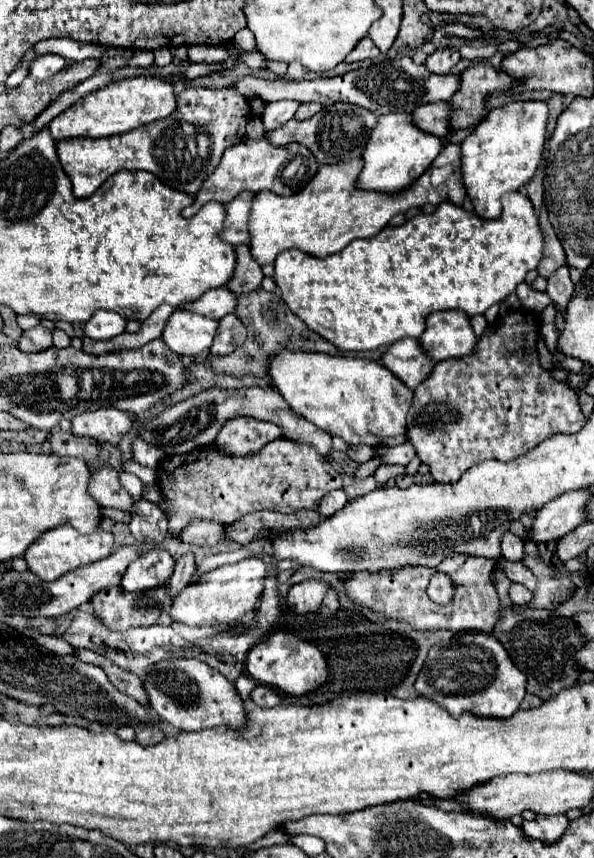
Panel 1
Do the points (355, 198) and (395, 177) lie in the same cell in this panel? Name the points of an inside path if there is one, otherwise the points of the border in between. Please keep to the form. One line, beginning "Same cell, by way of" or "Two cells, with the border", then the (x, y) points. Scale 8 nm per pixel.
Two cells, with the border (364, 163), (361, 175), (358, 176), (357, 187), (388, 194), (398, 193), (409, 188), (409, 185), (412, 185), (423, 173)

